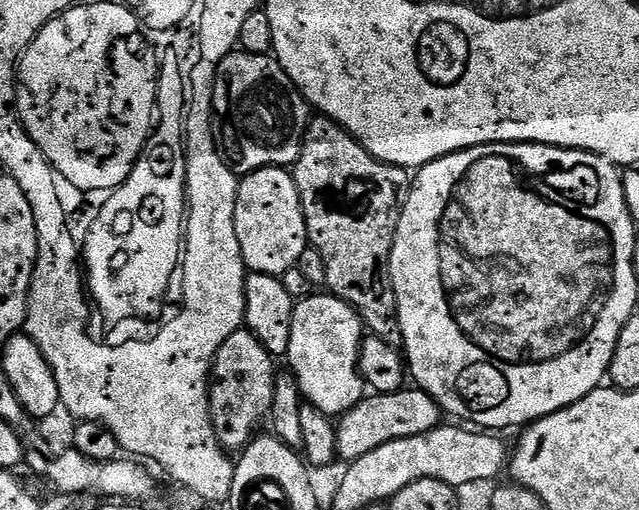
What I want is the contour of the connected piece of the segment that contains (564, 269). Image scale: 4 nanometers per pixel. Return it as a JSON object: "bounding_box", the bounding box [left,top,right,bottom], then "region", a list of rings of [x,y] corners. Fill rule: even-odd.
{"bounding_box":[439,142,617,366],"region":[[[503,142],[487,146],[487,156],[483,156],[479,164],[465,173],[465,179],[457,185],[457,191],[453,193],[441,221],[439,264],[453,319],[475,345],[483,348],[483,352],[512,366],[558,362],[561,357],[567,356],[567,352],[571,352],[571,348],[581,350],[581,346],[593,338],[593,330],[597,330],[597,322],[601,322],[601,314],[605,314],[609,298],[613,298],[613,290],[617,286],[617,238],[613,238],[613,230],[609,230],[601,218],[589,218],[589,214],[581,214],[577,206],[569,206],[563,193],[564,151],[563,146],[544,146],[538,142]]]}

